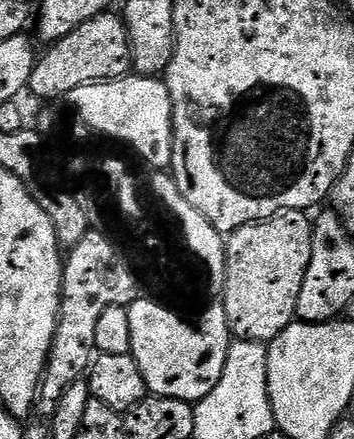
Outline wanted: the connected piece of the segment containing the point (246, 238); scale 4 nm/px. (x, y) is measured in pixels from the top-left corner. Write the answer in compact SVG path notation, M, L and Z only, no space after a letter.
M285 209L265 221L255 221L228 234L225 242L225 298L223 304L229 332L239 341L268 343L277 338L297 317L299 291L303 291L303 275L307 275L307 263L311 263L313 221L308 212Z

